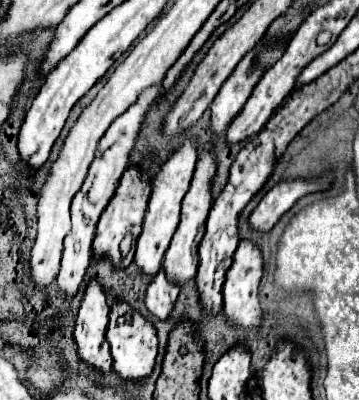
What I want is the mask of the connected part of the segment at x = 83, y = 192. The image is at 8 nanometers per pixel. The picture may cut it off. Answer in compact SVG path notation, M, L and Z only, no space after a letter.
M156 84L156 86L150 86L148 90L140 92L138 100L122 116L118 116L110 124L110 128L106 130L106 134L98 142L96 158L94 158L94 162L92 162L92 166L88 170L88 176L86 176L82 188L78 190L78 194L72 200L72 208L70 208L70 214L72 214L72 230L70 230L70 234L64 240L62 268L60 268L60 274L56 278L56 284L64 292L64 296L66 296L68 302L72 300L72 296L78 290L78 286L82 284L84 274L86 274L86 268L88 268L88 262L92 258L92 240L96 236L98 218L106 210L106 206L108 206L108 202L110 202L110 198L112 198L112 194L114 194L114 190L118 186L118 180L120 180L122 172L130 164L130 154L132 154L132 148L136 144L136 138L138 138L138 132L142 128L142 122L146 118L146 112L156 102L160 90L162 90L162 84Z

